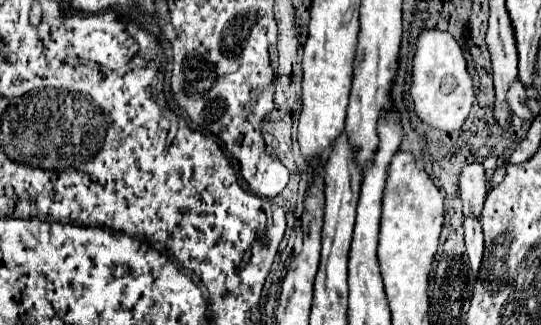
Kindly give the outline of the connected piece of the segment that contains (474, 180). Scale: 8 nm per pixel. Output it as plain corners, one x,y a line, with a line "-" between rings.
482,163
466,165
460,175
460,191
462,191
462,203
464,203
464,215
480,219
482,205
488,193
486,185
486,173

